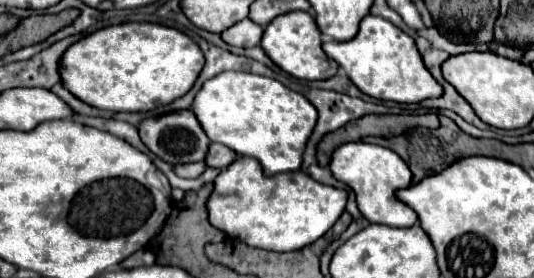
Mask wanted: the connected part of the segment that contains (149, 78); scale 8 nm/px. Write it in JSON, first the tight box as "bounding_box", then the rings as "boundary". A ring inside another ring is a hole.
{"bounding_box":[61,23,205,111],"boundary":[[[121,23],[73,43],[61,59],[63,85],[81,101],[107,111],[151,111],[183,97],[205,65],[199,45],[185,33],[157,23]]]}

